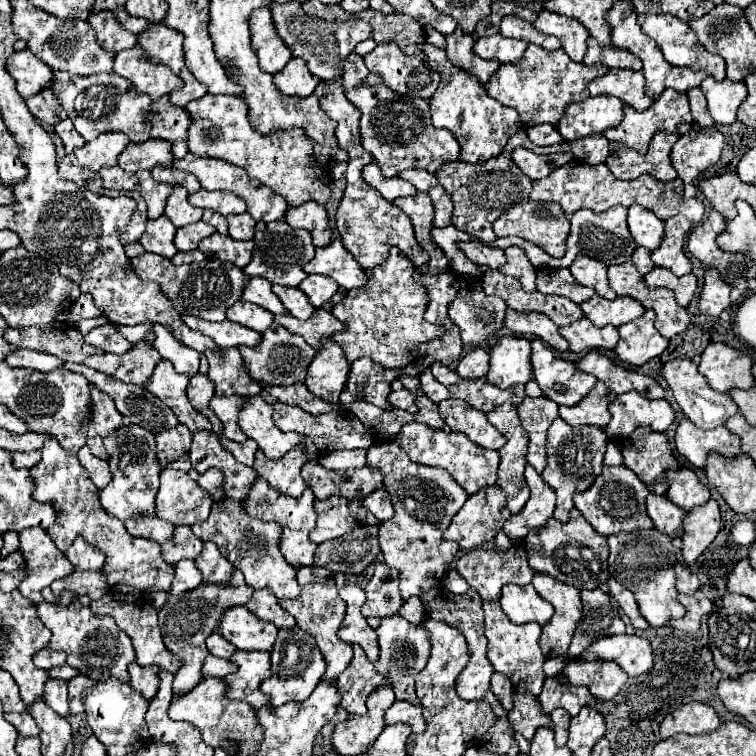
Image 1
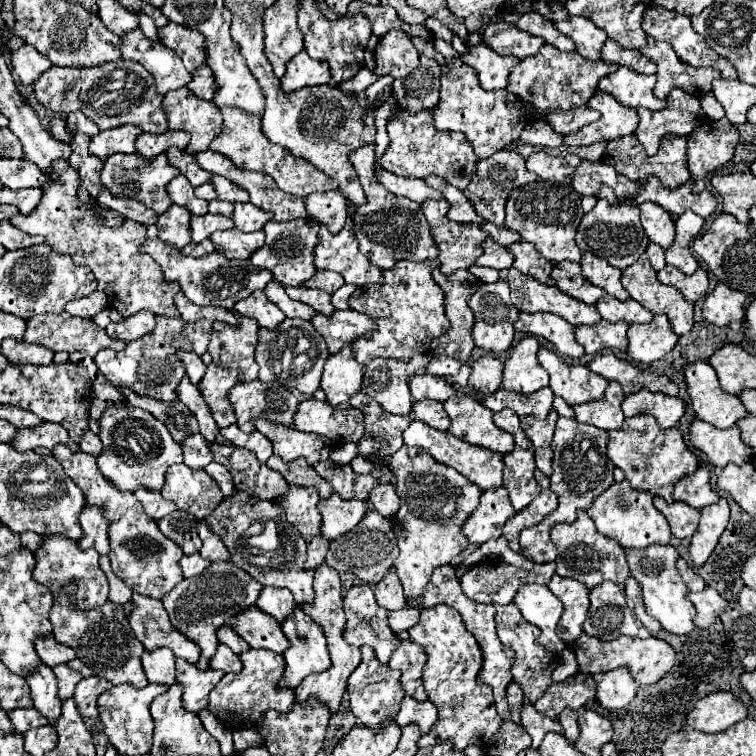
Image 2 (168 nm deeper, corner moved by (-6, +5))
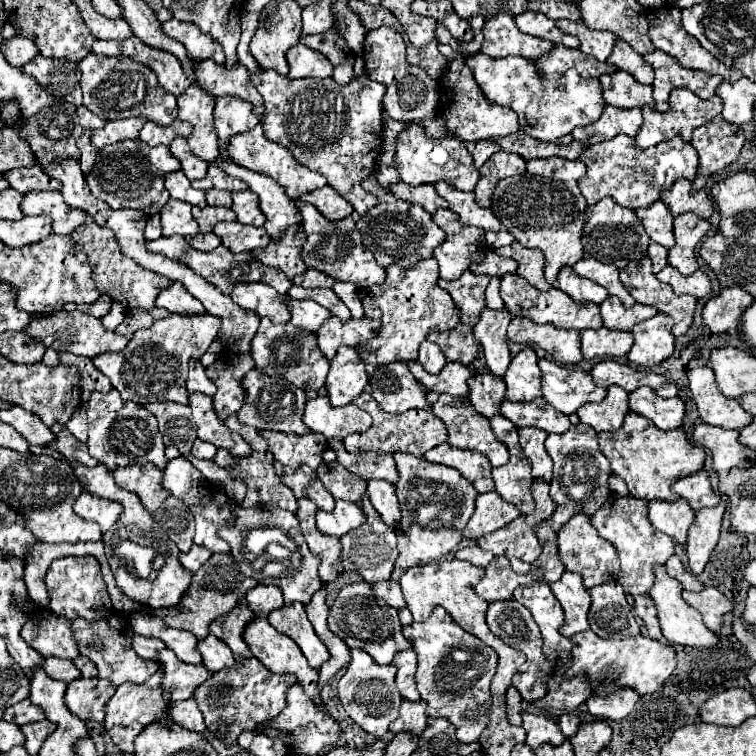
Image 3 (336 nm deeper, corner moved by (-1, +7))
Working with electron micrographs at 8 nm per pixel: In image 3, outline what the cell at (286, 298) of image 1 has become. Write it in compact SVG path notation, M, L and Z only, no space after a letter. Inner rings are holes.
M292 285L288 289L288 295L294 299L312 299L316 303L320 303L322 307L326 307L332 315L336 315L340 321L346 321L350 317L350 311L346 309L346 305L334 295L332 289L302 289L298 285Z

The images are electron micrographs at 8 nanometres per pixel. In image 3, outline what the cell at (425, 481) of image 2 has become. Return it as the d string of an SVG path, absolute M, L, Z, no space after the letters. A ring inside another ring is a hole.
M394 453L394 461L400 473L396 493L402 509L402 519L396 525L400 553L396 567L408 569L438 561L452 553L462 541L462 529L474 513L474 499L478 491L460 471L454 471L454 467L436 465L408 453Z

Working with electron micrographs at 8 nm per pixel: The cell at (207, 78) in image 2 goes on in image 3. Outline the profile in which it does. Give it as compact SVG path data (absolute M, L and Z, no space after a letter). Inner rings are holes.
M206 59L194 67L194 75L196 75L198 87L202 87L208 95L212 97L232 95L232 97L246 99L256 105L256 113L262 117L262 97L250 83L248 69L244 65L226 69L224 65L218 65Z

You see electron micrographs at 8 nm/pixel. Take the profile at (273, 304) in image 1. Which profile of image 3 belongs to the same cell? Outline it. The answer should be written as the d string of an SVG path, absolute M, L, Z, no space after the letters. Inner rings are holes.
M288 297L284 303L290 311L290 323L312 333L316 333L318 325L322 325L330 317L330 311L314 301L306 301L306 299L298 301L298 299Z

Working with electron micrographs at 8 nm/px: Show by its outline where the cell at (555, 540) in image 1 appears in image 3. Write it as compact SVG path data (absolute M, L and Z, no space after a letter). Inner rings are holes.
M576 513L560 531L558 531L558 555L560 561L564 563L566 571L578 571L584 577L584 585L592 589L594 585L608 583L608 581L618 581L620 577L620 563L618 563L618 553L616 549L602 539L596 529L590 525L590 519L586 513Z

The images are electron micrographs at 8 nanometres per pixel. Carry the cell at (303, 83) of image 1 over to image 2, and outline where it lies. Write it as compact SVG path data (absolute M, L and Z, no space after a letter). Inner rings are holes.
M301 51L287 63L287 73L281 79L281 87L285 93L291 93L301 87L325 85L329 83L329 79L331 79L331 71L327 61L311 59L305 51Z

